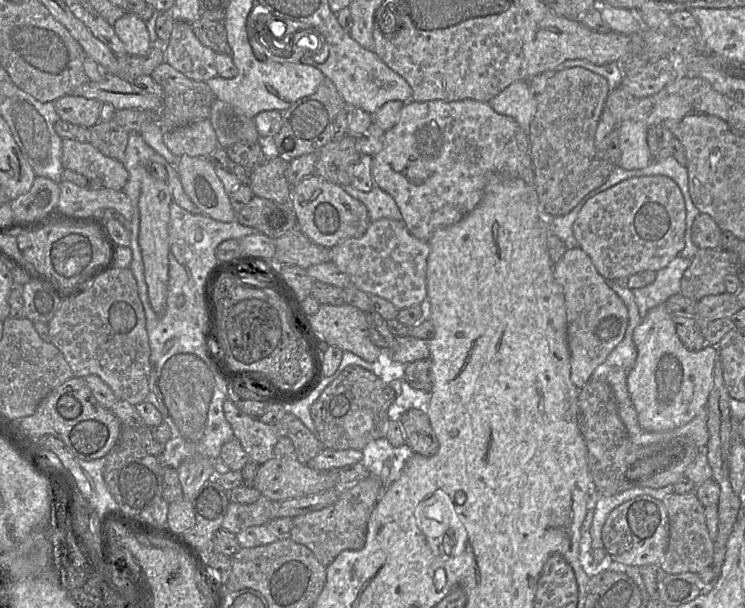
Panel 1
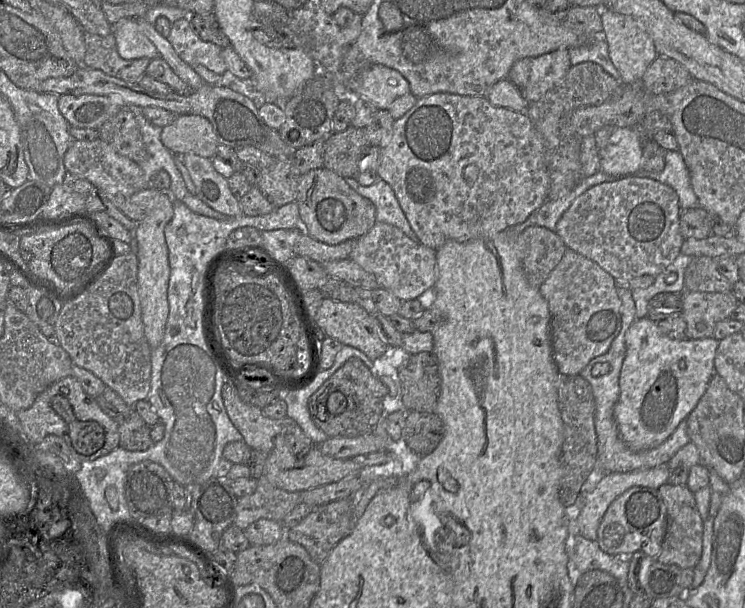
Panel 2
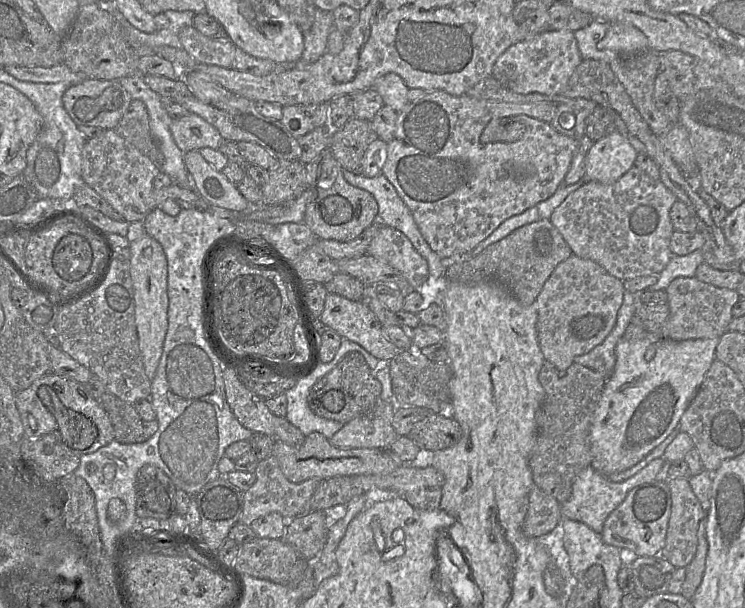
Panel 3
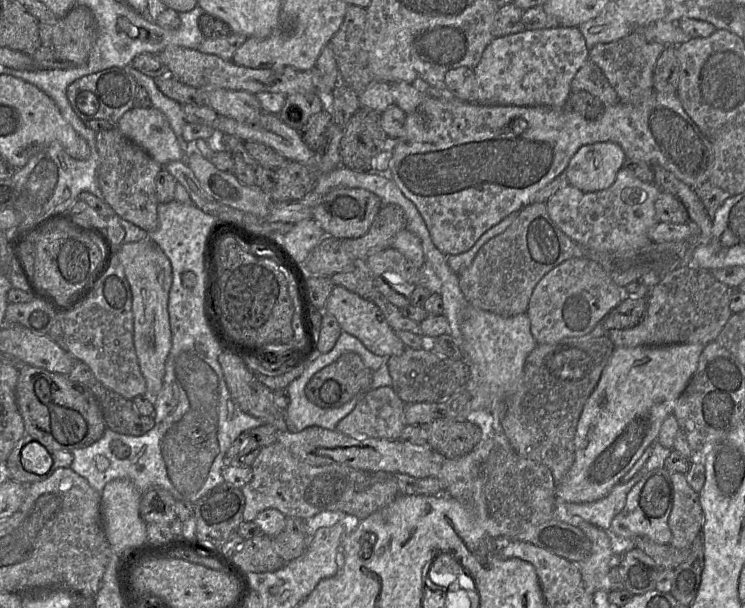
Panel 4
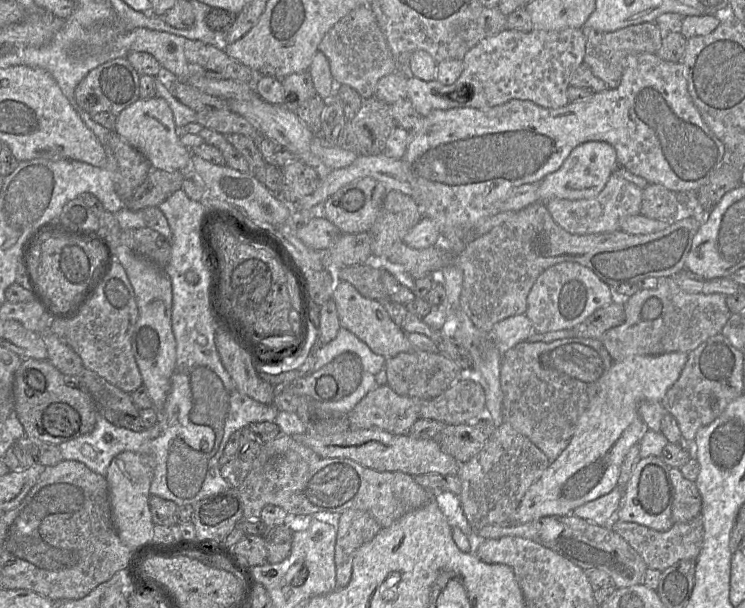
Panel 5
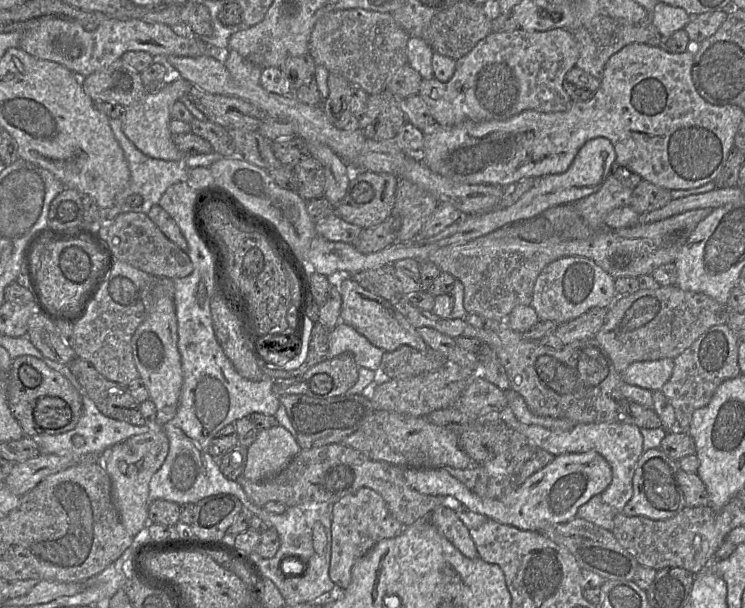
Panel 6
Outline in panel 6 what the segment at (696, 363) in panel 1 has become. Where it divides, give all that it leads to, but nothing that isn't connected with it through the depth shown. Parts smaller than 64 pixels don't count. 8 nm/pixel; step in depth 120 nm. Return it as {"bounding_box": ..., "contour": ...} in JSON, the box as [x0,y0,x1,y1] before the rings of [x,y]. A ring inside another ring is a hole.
{"bounding_box":[403,358,674,531],"contour":[[[670,358],[634,362],[621,374],[621,379],[627,384],[654,392],[661,390],[670,379],[673,368],[674,360]],[[595,451],[556,456],[547,466],[528,477],[518,489],[501,499],[484,499],[479,497],[460,481],[451,476],[445,469],[417,469],[405,467],[403,472],[408,485],[421,494],[454,497],[471,511],[483,514],[490,520],[528,531],[540,531],[548,525],[564,523],[577,517],[578,508],[593,496],[601,494],[612,480],[612,471],[609,463],[602,455]]]}

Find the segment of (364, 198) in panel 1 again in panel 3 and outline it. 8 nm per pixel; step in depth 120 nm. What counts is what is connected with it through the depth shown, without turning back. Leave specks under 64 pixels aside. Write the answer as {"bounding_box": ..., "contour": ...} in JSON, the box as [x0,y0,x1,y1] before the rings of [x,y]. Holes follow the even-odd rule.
{"bounding_box":[343,169,454,277],"contour":[[[343,169],[343,176],[345,180],[356,188],[360,188],[369,192],[378,204],[378,213],[376,223],[380,225],[387,225],[401,231],[412,243],[416,251],[423,257],[428,263],[429,275],[435,277],[446,276],[446,262],[454,259],[441,259],[425,241],[421,235],[418,226],[416,225],[411,211],[406,206],[404,201],[398,195],[395,187],[390,181],[383,175],[380,174],[376,177],[368,178],[363,175],[355,175],[345,169]]]}

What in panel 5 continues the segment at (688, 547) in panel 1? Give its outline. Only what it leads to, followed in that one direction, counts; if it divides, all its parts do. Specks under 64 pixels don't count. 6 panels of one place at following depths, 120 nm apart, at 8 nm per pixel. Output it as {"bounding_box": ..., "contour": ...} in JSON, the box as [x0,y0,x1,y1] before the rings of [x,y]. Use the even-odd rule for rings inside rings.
{"bounding_box":[670,467,702,523],"contour":[[[670,467],[673,491],[672,519],[675,523],[689,522],[702,511],[702,498],[695,482],[686,479],[679,468]]]}

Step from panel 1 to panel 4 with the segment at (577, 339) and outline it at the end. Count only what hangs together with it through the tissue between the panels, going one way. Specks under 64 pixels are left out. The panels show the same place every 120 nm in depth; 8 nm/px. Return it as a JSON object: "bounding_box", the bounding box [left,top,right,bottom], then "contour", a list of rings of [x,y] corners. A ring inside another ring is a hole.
{"bounding_box":[526,260,625,344],"contour":[[[566,260],[544,275],[532,292],[526,312],[531,333],[537,344],[557,344],[565,338],[585,336],[625,297],[595,261]]]}

